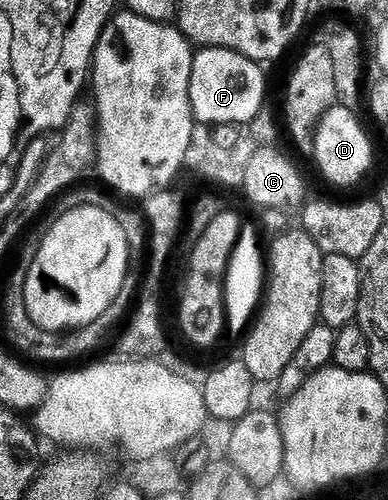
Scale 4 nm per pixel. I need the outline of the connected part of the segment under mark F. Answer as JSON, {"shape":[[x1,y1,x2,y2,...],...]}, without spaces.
{"shape":[[202,47,194,51,189,87,194,121,208,126,248,125,267,102,265,71,266,69,257,61,249,60,243,54,232,52,229,48]]}

